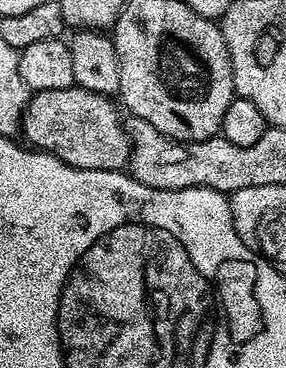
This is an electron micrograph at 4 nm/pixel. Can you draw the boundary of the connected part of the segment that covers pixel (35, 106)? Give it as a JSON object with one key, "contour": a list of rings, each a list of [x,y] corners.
{"contour":[[[78,87],[61,91],[32,92],[23,108],[22,136],[27,136],[34,148],[52,153],[57,159],[78,169],[120,171],[128,168],[131,159],[131,139],[121,116],[121,109],[111,97]]]}

